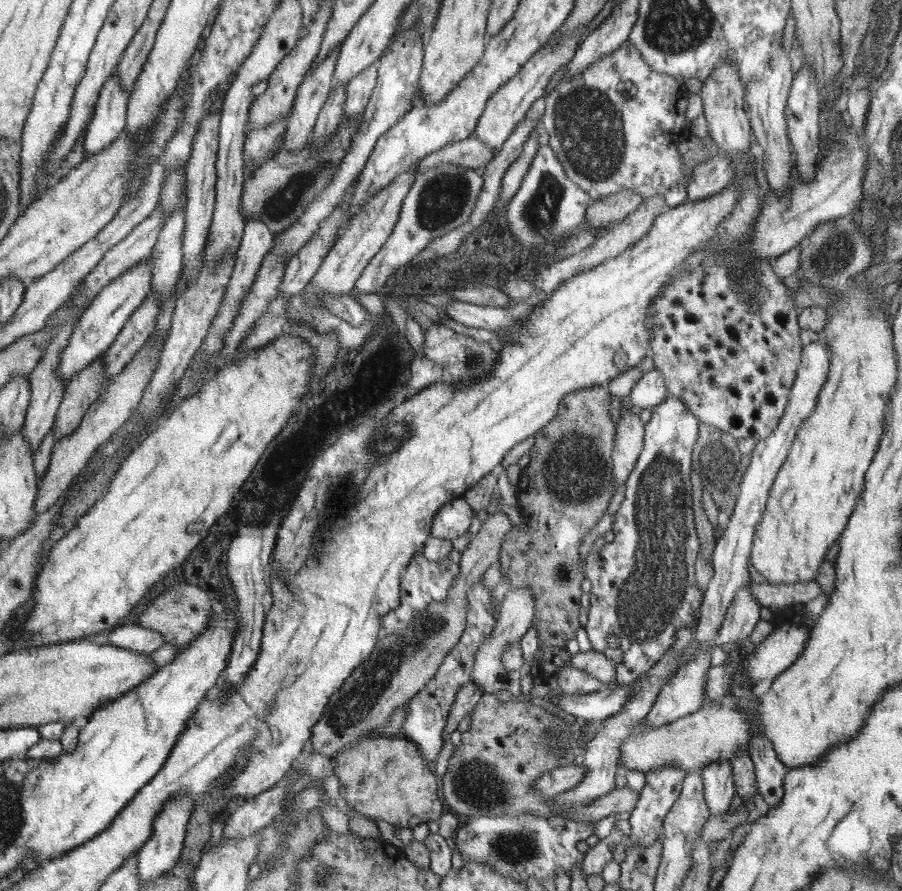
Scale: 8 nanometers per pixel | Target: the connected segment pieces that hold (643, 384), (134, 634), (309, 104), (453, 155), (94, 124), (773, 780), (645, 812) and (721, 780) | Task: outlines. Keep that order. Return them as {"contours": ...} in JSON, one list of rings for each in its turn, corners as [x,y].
{"contours":[[[[654,368],[644,373],[642,378],[632,387],[629,394],[629,404],[634,413],[640,413],[644,408],[655,407],[664,401],[666,385],[662,373]]],[[[138,626],[116,628],[110,636],[108,635],[108,638],[110,646],[124,648],[124,650],[134,650],[134,652],[146,655],[150,655],[164,644],[162,634],[158,634],[156,630]]],[[[340,41],[332,49],[332,53],[328,53],[328,57],[303,79],[295,99],[294,110],[286,123],[288,132],[284,151],[298,151],[308,143],[307,137],[313,131],[316,119],[319,118],[319,113],[334,87],[335,69],[342,46],[343,42]]],[[[471,136],[466,140],[448,144],[447,147],[419,160],[419,163],[416,163],[414,176],[424,173],[430,167],[446,162],[484,170],[495,154],[494,149],[490,149],[482,140]]],[[[119,68],[103,84],[84,140],[86,156],[106,149],[125,130],[129,94],[123,92]]],[[[756,725],[752,727],[749,752],[755,764],[759,792],[770,808],[776,807],[784,798],[784,779],[790,768],[779,759],[772,741]]],[[[666,765],[660,769],[650,769],[646,776],[646,785],[640,791],[639,802],[632,809],[630,816],[631,832],[628,838],[628,844],[632,845],[650,845],[656,839],[660,838],[660,833],[663,833],[663,821],[667,814],[675,804],[676,799],[680,796],[680,790],[683,788],[684,778],[691,771],[680,767],[680,765]]],[[[712,761],[700,770],[704,796],[712,816],[725,816],[736,802],[732,763]]]]}

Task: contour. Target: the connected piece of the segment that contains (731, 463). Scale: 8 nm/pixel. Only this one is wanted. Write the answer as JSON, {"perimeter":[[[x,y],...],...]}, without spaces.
{"perimeter":[[[706,423],[699,424],[699,438],[691,455],[691,467],[700,476],[701,486],[710,492],[717,508],[725,516],[732,514],[739,493],[739,486],[743,476],[740,471],[740,459],[743,456],[738,450],[737,441],[728,432],[724,432]]]}

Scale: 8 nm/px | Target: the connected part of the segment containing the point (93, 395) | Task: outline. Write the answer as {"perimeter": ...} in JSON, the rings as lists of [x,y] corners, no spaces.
{"perimeter":[[[100,356],[80,370],[64,387],[65,394],[57,410],[54,422],[54,442],[70,435],[83,422],[88,407],[99,398],[100,388],[106,382],[106,361]]]}

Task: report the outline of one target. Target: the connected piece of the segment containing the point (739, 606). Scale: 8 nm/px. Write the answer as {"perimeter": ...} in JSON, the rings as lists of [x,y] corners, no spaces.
{"perimeter":[[[753,582],[744,584],[734,599],[731,600],[725,620],[718,630],[718,636],[714,638],[714,648],[726,644],[726,642],[748,643],[748,638],[754,630],[754,626],[761,618],[762,605],[754,595],[752,595],[751,585]]]}

